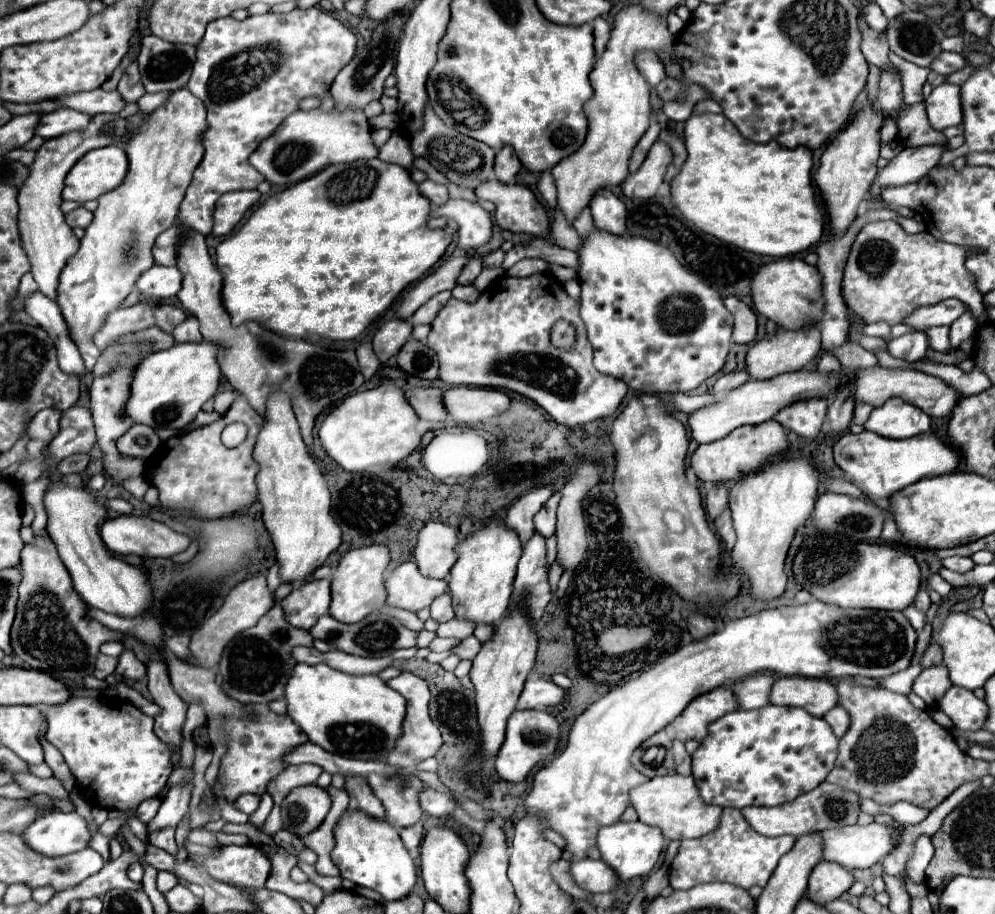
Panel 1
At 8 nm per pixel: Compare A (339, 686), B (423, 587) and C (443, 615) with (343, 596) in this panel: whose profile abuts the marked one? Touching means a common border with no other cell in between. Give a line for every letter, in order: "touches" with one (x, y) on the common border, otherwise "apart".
A: apart
B: touches (384, 586)
C: apart

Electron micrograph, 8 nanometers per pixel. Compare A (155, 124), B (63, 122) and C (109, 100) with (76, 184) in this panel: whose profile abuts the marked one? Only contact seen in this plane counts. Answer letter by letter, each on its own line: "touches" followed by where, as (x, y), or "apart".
A: touches (124, 174)
B: apart
C: apart

